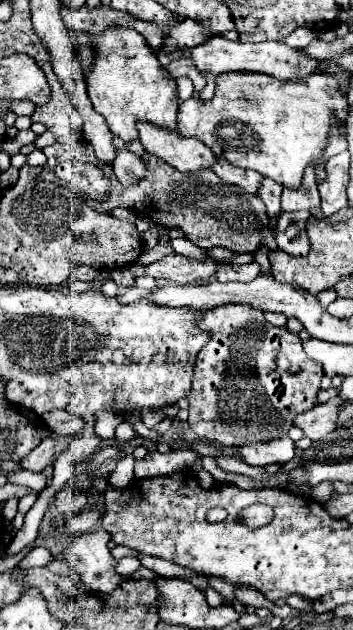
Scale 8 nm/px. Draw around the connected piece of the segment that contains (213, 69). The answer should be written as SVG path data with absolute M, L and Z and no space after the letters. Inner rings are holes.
M220 35L212 37L210 41L206 41L200 47L192 49L192 59L194 59L194 67L204 75L206 86L202 89L200 97L203 100L210 100L214 95L214 81L216 77L220 77L222 73L248 73L248 71L258 71L258 73L268 73L276 79L302 79L310 73L318 71L318 61L316 59L308 59L304 55L300 55L296 49L278 43L278 41L264 41L264 43L238 43L238 41L226 41Z

